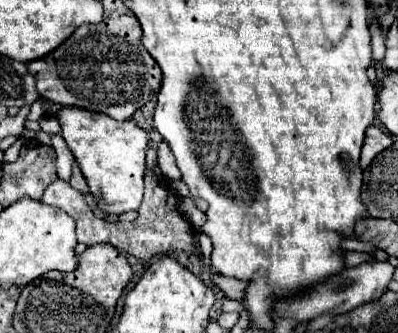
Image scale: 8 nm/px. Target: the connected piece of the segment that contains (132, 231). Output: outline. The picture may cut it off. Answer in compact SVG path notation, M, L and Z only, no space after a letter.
M159 165L145 169L145 197L139 207L139 217L131 223L107 223L105 219L97 217L91 211L91 207L85 203L85 195L81 191L77 191L75 187L71 187L69 181L63 181L63 179L57 179L55 183L51 183L45 189L41 201L47 205L61 207L75 219L79 243L85 243L85 245L111 243L119 251L129 253L143 261L149 261L155 255L165 255L169 251L185 251L197 259L203 259L203 253L199 251L199 245L193 239L193 229L191 229L189 221L185 219L185 215L179 211L181 197L171 189L171 185L163 177Z

